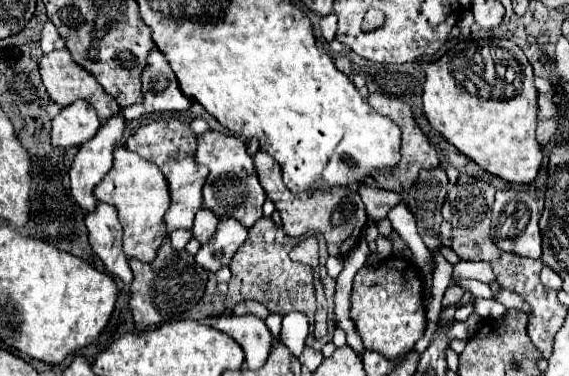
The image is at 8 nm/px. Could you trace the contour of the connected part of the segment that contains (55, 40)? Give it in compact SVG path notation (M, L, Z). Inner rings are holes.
M51 21L45 23L45 27L43 27L43 31L41 31L41 41L39 41L39 45L41 45L43 53L51 53L53 49L65 47L63 37L57 33L57 29L55 29L55 25L53 25Z

